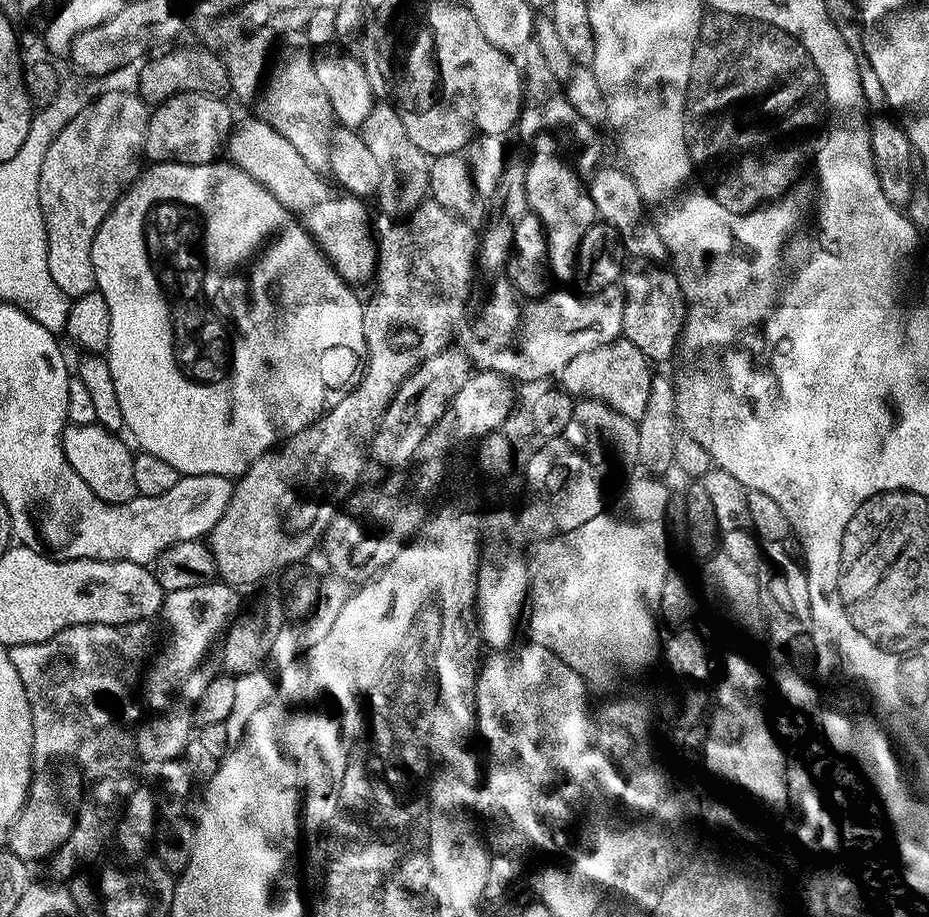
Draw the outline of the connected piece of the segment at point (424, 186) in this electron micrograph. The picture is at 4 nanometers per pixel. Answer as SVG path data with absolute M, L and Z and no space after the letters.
M388 102L373 103L370 114L358 130L362 142L374 153L378 167L382 169L382 186L378 193L380 208L388 218L403 218L412 213L423 200L429 199L428 183L430 182L429 156L406 134L402 118L398 118L396 109Z

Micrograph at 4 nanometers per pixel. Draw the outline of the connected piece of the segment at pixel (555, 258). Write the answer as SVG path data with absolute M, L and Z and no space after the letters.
M536 152L533 160L527 161L528 169L526 170L526 202L528 210L540 219L546 234L548 243L548 270L553 277L560 280L571 281L576 274L576 255L578 246L582 246L582 238L586 230L590 230L592 224L597 223L596 207L588 193L588 185L580 176L567 164L561 157L548 152Z

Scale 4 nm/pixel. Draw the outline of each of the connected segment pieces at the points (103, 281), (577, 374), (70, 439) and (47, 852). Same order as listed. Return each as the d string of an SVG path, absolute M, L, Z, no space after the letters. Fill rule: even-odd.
M213 162L213 163L210 163L210 164L157 164L157 163L153 163L153 164L152 164L152 165L151 165L151 166L148 166L148 167L152 167L152 168L148 168L148 167L145 167L145 168L144 168L144 169L143 169L143 171L141 171L141 173L140 173L140 175L139 175L139 176L137 176L137 177L136 177L136 182L135 182L135 184L133 184L133 185L132 185L132 187L131 187L131 188L129 188L129 189L128 189L128 191L127 191L127 192L125 192L125 193L124 193L124 195L123 195L123 196L121 196L121 198L120 198L120 200L119 200L119 201L118 201L118 203L116 203L116 205L114 205L114 207L112 207L112 209L111 209L111 210L110 210L110 214L106 214L106 218L105 218L105 219L104 219L104 221L103 221L103 222L102 222L102 226L98 226L98 234L94 234L94 246L93 246L93 247L92 247L92 261L93 261L93 262L94 262L94 278L95 278L95 279L96 279L96 286L95 286L95 291L98 291L98 292L100 292L100 293L101 293L101 294L102 294L102 298L106 298L106 306L110 306L110 334L109 334L109 335L108 335L108 338L107 338L107 341L106 341L106 349L107 349L107 348L108 348L108 352L107 352L107 351L106 351L106 359L107 359L107 362L108 362L108 365L109 365L109 366L110 366L110 374L111 374L111 375L112 375L112 377L113 377L113 378L114 378L114 394L118 394L118 403L119 403L119 405L120 405L120 406L121 406L121 408L122 408L122 418L123 418L123 419L124 419L124 428L125 428L125 429L127 429L127 431L129 431L129 430L130 430L130 431L132 431L132 436L133 436L133 438L134 438L134 439L136 439L136 440L137 440L137 442L138 442L138 443L140 443L140 445L139 445L139 447L140 447L140 448L141 448L141 449L143 449L143 451L145 451L145 452L149 452L149 453L150 453L150 454L154 454L154 458L162 458L162 462L170 462L170 466L174 466L174 470L178 470L178 471L179 471L179 472L180 472L180 475L181 475L181 476L197 476L197 475L198 475L198 474L218 474L218 475L219 475L219 476L226 476L226 477L229 477L229 478L238 478L238 477L239 477L239 476L240 476L240 475L242 475L242 473L243 473L243 472L244 472L244 471L245 471L245 470L246 470L246 469L248 469L248 468L249 468L249 466L250 466L250 465L251 465L251 464L253 464L253 462L254 462L254 461L256 461L256 460L257 460L257 459L258 459L258 458L262 458L262 454L266 454L266 453L267 453L267 452L268 452L268 451L270 451L270 449L271 449L271 448L274 448L274 447L277 447L277 445L279 445L279 444L280 444L280 443L281 443L281 441L286 441L286 440L288 440L288 439L290 439L290 438L291 438L291 437L292 437L292 436L293 436L293 435L294 435L294 434L298 434L298 433L299 433L299 432L300 432L300 431L301 431L301 430L302 430L302 429L304 429L304 428L305 428L305 427L306 427L306 426L310 426L310 425L311 425L311 424L312 424L312 423L314 423L314 422L315 422L315 420L316 420L316 419L318 419L318 418L319 418L319 416L323 416L323 415L324 415L324 413L325 413L325 412L328 412L328 411L330 411L330 410L331 410L331 408L333 408L333 407L334 407L334 406L338 406L338 402L342 402L342 398L343 398L343 397L344 397L344 396L345 396L345 394L346 394L346 393L347 393L347 392L348 392L348 389L349 389L349 385L351 385L351 384L352 384L352 383L353 383L353 381L355 381L355 380L356 380L356 379L357 379L357 376L358 376L358 373L357 373L357 372L355 372L355 371L354 371L354 369L352 369L352 364L362 364L362 361L363 361L363 360L364 360L364 359L365 359L365 356L366 356L366 353L365 353L365 351L364 351L364 335L363 335L363 334L362 334L362 314L363 314L363 313L364 313L364 304L363 304L363 303L362 303L362 300L359 300L359 298L358 298L358 297L356 297L356 292L357 292L357 289L356 289L356 288L355 288L355 287L353 287L353 285L351 285L351 284L349 284L349 283L348 283L348 281L346 281L346 280L344 280L344 279L342 279L342 278L341 278L341 276L340 276L340 275L339 275L339 274L338 274L338 270L337 270L337 269L336 269L336 267L335 267L335 266L334 266L334 265L332 265L332 263L331 263L331 262L330 262L330 261L328 261L328 259L326 259L326 257L324 257L324 252L323 252L323 251L322 251L322 250L321 250L321 249L320 249L320 247L319 247L319 246L318 246L318 245L317 245L317 244L316 244L316 239L314 239L314 237L312 237L312 236L311 236L311 235L310 235L310 233L309 233L309 232L308 232L308 231L306 231L306 230L305 230L305 228L304 228L304 226L303 226L303 224L301 224L301 223L300 223L300 221L299 221L299 220L297 220L297 219L296 219L296 217L295 217L295 216L293 216L293 214L292 214L292 212L291 212L291 211L290 211L290 210L286 210L286 206L282 206L282 202L278 202L278 198L274 198L274 194L270 194L270 190L266 190L266 186L262 186L262 185L261 185L261 184L259 184L259 183L258 183L258 182L254 182L254 178L250 178L250 174L246 174L246 173L245 173L245 172L244 172L244 171L242 171L242 169L240 169L240 167L238 167L238 165L236 165L236 164L234 164L234 163L231 163L231 162L223 162L223 163L224 163L224 164L220 164L220 163L221 163L221 162ZM168 196L173 196L173 197L174 197L174 198L175 198L175 199L176 199L176 200L188 200L188 204L196 204L196 208L204 208L204 216L208 216L208 280L207 280L207 281L206 281L206 304L207 304L207 306L200 306L200 307L196 307L196 306L192 306L192 307L189 307L189 308L188 308L188 309L187 309L187 312L188 312L188 317L184 317L184 316L180 316L180 315L178 315L178 312L177 312L177 309L174 309L174 308L172 308L172 307L171 307L171 306L170 306L170 302L165 302L165 301L164 301L164 299L162 299L162 298L161 298L161 297L160 297L160 292L159 292L159 291L158 291L158 286L157 286L157 285L156 285L156 280L155 280L155 278L154 278L154 277L153 277L153 276L152 276L152 272L148 272L148 264L147 264L147 263L146 263L146 261L144 261L144 244L140 244L140 220L144 220L144 208L148 208L148 204L152 204L152 200L168 200Z
M621 338L604 346L594 346L592 350L570 358L562 373L562 387L573 397L600 400L618 410L618 414L639 422L646 410L646 401L650 399L653 375L653 365L644 357L642 350L638 350L634 342Z
M97 423L68 424L64 429L64 453L70 466L78 478L82 478L82 482L86 482L86 486L90 486L90 490L107 504L125 504L138 494L134 486L134 452L120 438Z
M37 775L32 781L32 785L28 787L28 800L25 801L16 821L8 827L6 833L6 847L9 852L13 852L18 858L22 858L25 862L33 862L32 860L40 860L51 857L56 848L67 838L71 828L75 824L76 813L74 809L77 807L78 801L82 796L82 788L76 785L76 780L72 776L64 776L61 780L55 780L52 776Z

